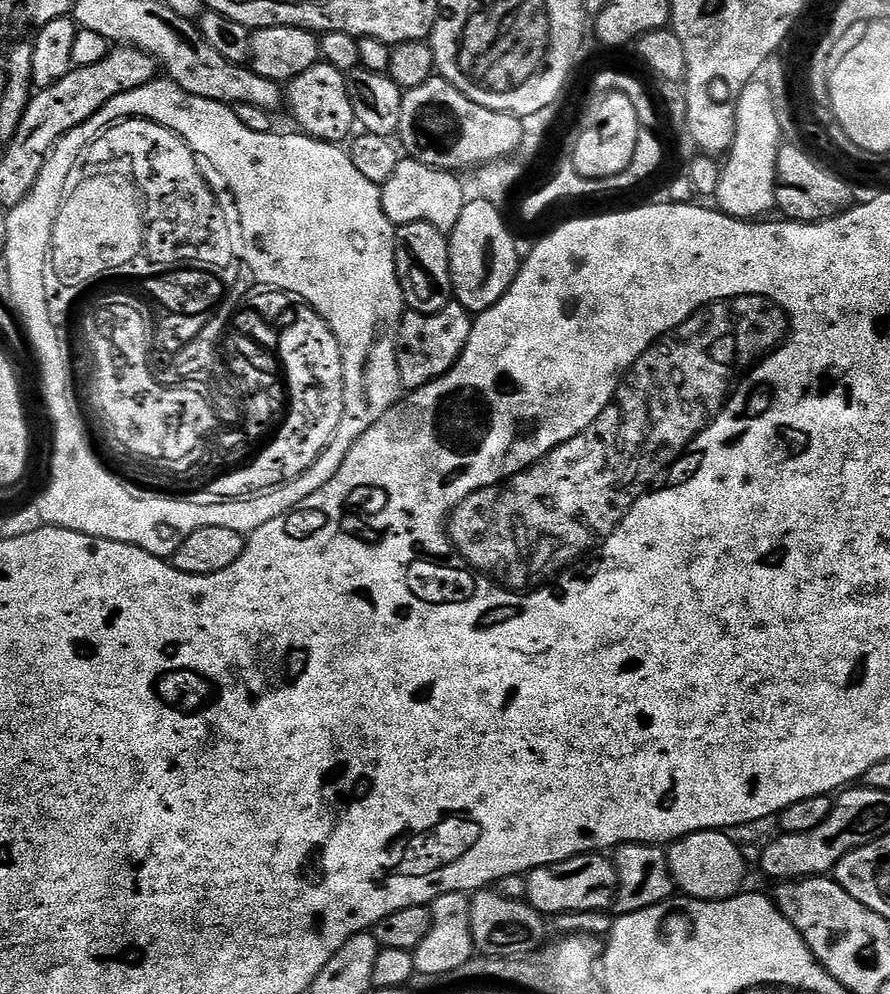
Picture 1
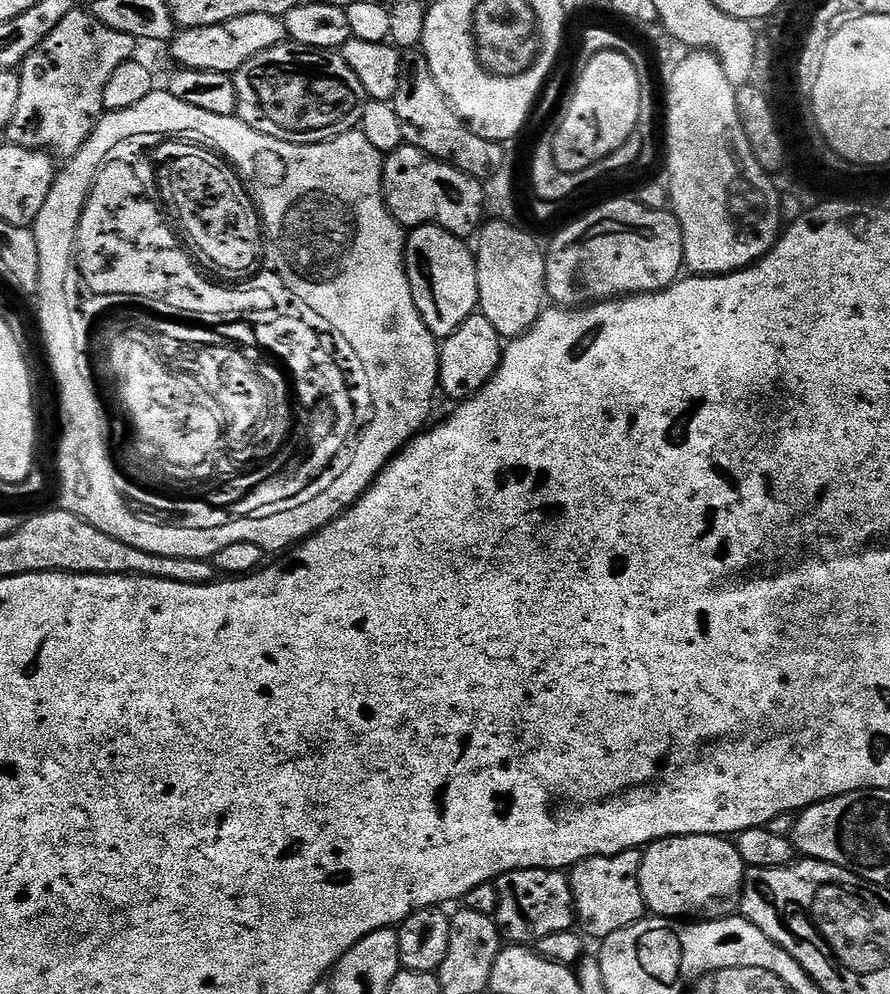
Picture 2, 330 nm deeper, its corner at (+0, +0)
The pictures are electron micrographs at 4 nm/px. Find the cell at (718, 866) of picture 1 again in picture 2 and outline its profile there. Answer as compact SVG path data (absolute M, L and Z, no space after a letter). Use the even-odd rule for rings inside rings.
M671 836L656 840L640 857L640 885L647 911L656 918L723 918L737 911L746 865L731 839Z

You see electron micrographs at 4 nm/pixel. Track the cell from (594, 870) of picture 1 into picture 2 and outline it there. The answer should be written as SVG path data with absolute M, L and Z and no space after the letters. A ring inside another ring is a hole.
M527 868L507 872L495 881L498 910L494 917L501 933L513 944L535 945L546 934L571 932L577 923L571 879L555 868Z

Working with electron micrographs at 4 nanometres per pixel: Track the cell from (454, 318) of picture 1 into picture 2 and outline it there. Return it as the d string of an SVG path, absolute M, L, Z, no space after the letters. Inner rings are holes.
M474 314L454 330L454 334L443 337L440 344L440 382L439 391L444 392L455 402L463 402L478 394L494 378L501 358L504 357L506 344L494 330L490 318Z

